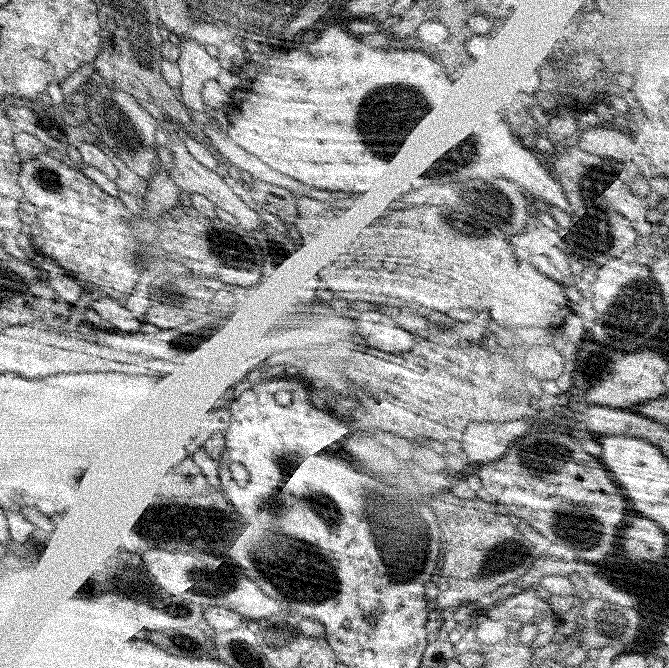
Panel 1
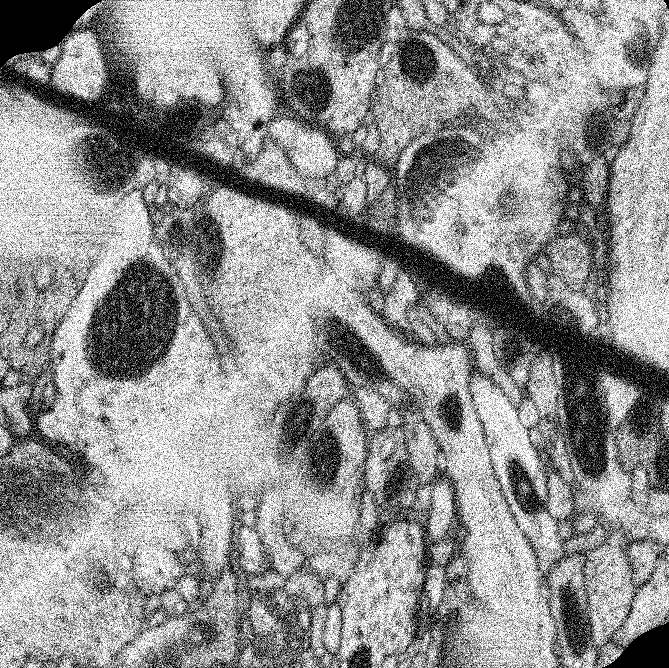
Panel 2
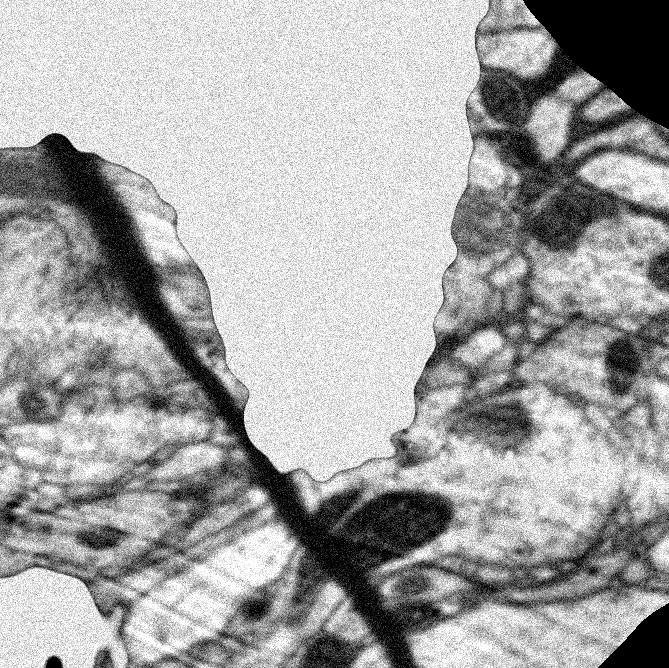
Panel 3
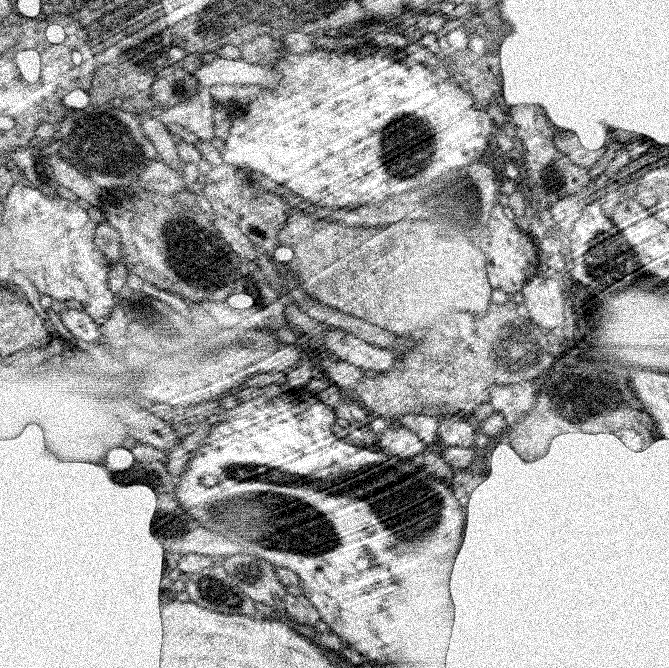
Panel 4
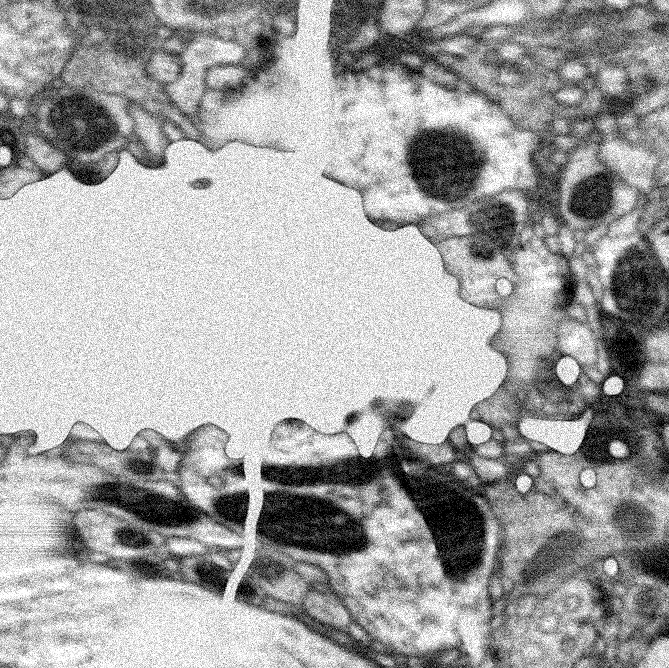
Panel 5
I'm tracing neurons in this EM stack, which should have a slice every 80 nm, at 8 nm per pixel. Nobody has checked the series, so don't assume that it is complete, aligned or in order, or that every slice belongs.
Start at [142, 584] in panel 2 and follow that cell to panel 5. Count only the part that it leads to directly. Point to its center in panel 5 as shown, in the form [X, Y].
[205, 49]

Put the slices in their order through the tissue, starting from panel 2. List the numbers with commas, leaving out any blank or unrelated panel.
2, 1, 5, 4, 3

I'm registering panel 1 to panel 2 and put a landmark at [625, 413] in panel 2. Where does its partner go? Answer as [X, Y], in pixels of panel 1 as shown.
[151, 568]

